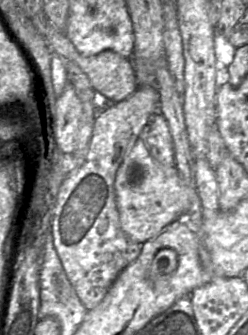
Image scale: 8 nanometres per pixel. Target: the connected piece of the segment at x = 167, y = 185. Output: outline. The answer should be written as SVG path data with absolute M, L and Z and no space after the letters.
M139 138L119 166L114 189L120 227L132 241L143 244L157 236L169 224L183 220L190 208L189 188L182 182L175 166L164 166L154 160L142 138Z

